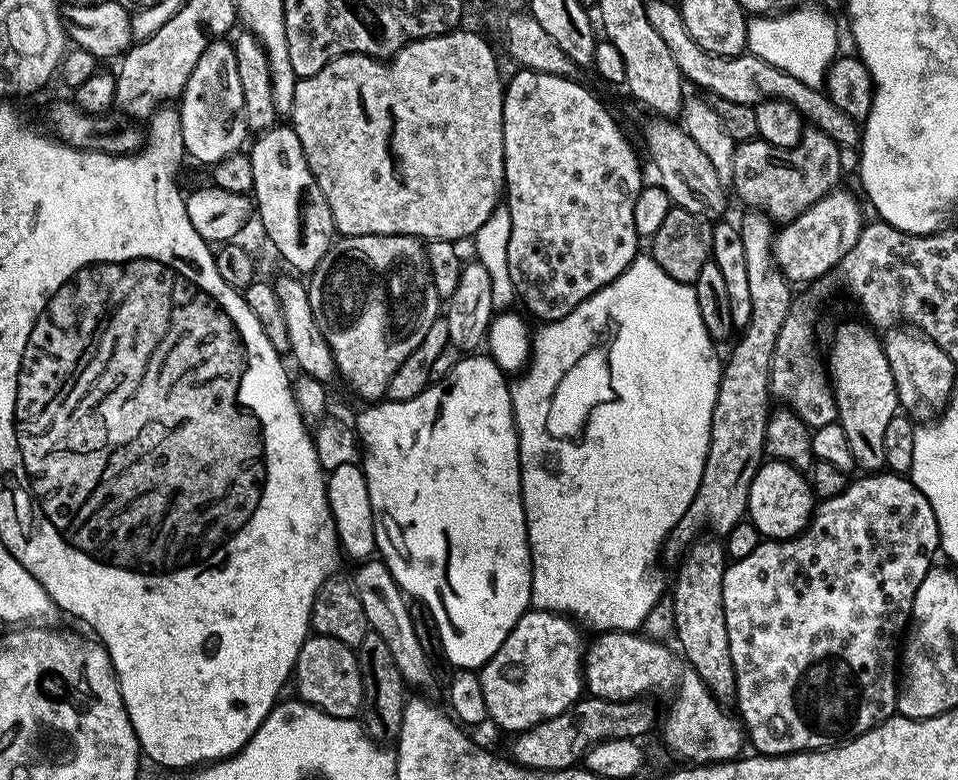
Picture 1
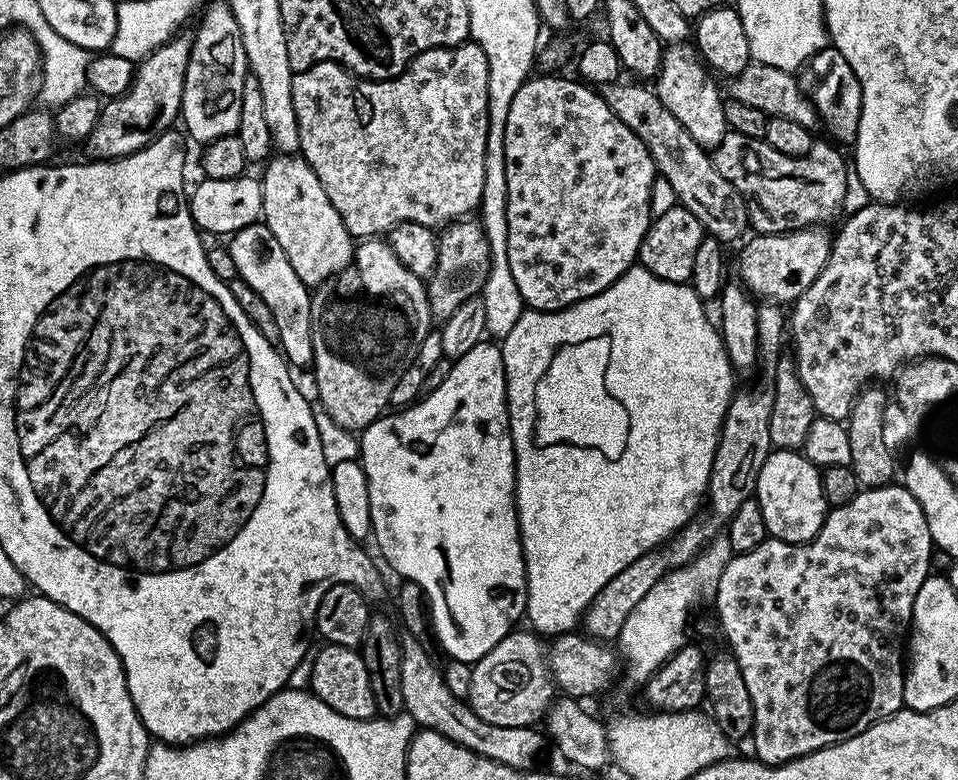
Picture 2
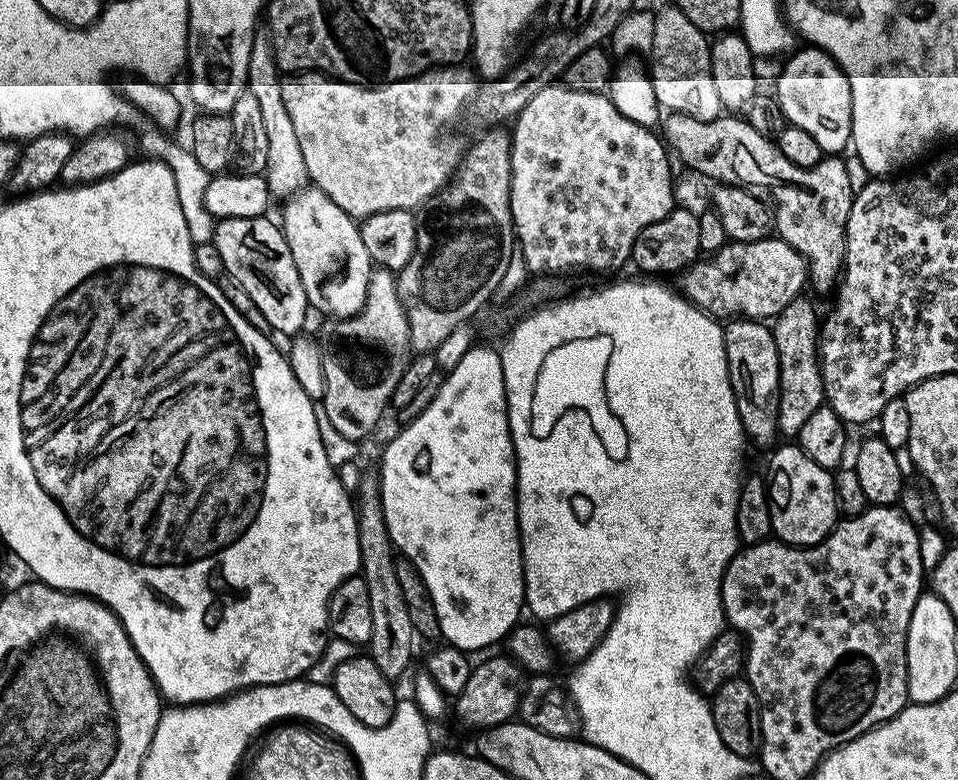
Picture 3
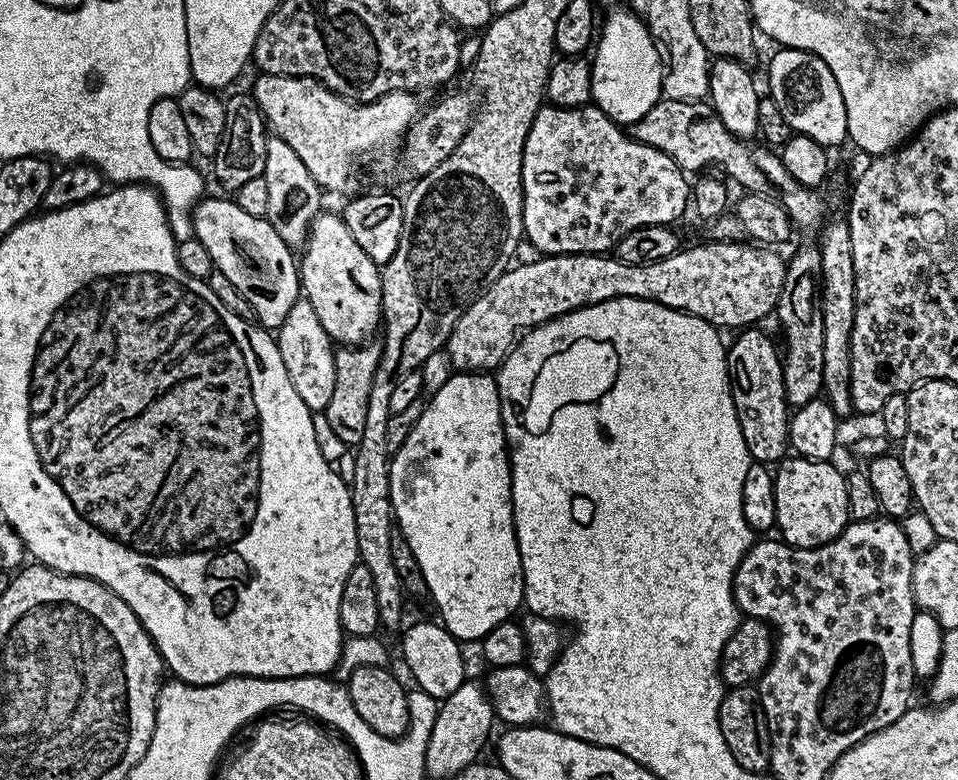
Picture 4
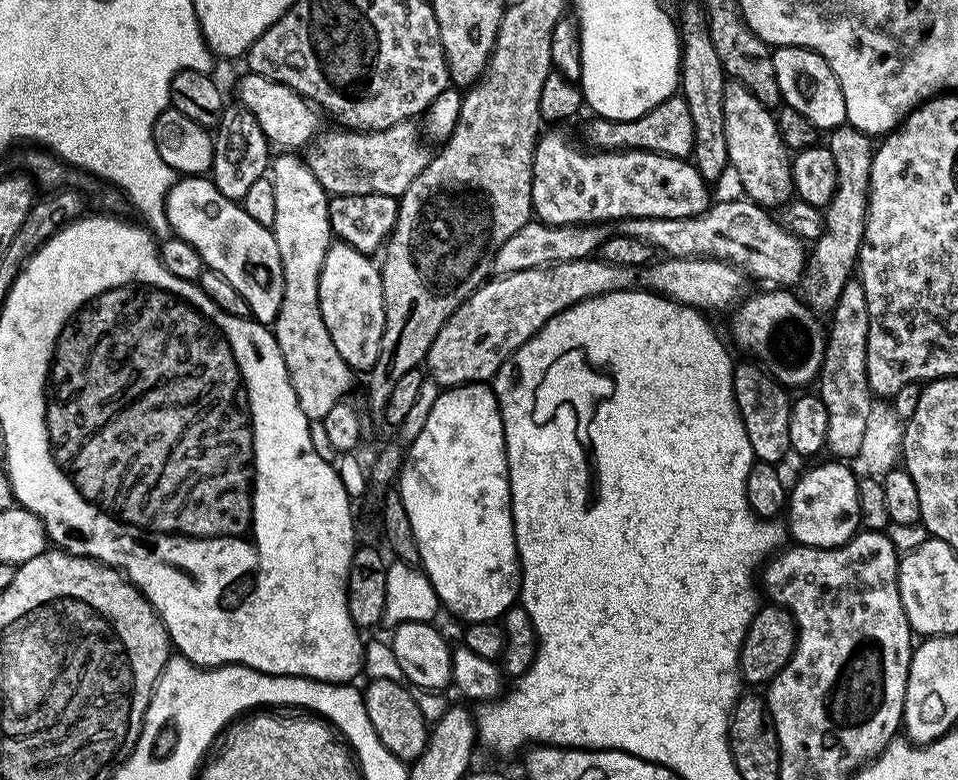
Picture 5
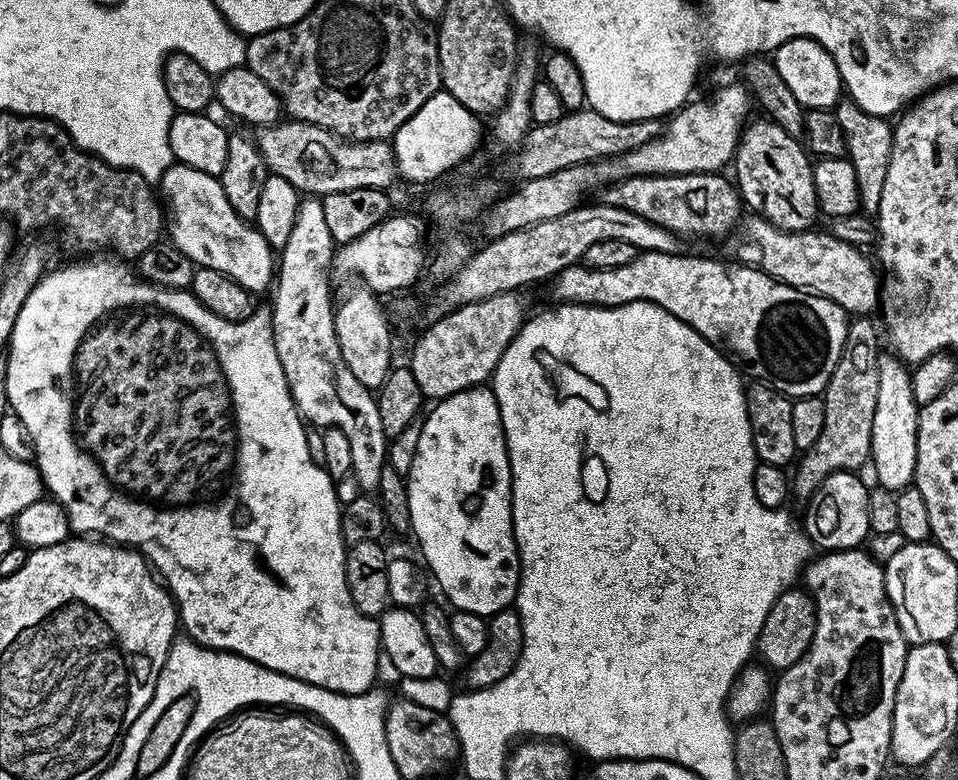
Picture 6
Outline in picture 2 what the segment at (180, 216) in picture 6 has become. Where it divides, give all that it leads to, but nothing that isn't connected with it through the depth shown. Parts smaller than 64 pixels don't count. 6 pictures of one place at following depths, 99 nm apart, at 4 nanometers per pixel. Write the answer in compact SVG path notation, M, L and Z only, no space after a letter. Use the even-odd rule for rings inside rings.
M257 222L232 233L226 246L234 258L239 279L245 280L258 293L258 298L270 306L274 322L278 322L279 351L293 369L307 369L312 363L312 297L309 285L294 274L294 266L286 258L286 250L278 246L278 238L270 234L268 225Z

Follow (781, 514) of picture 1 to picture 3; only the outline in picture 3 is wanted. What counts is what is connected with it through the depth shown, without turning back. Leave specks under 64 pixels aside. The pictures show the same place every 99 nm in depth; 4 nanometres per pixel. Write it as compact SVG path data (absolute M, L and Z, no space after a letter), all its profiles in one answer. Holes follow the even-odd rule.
M795 443L782 444L771 453L773 456L768 460L766 471L772 536L793 546L821 544L838 523L833 473L818 466L818 462L814 462L814 458L806 455Z

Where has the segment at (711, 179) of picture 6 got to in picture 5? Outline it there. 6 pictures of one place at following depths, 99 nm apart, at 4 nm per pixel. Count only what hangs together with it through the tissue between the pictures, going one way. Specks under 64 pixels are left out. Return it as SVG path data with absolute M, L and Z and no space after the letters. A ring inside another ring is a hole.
M545 131L536 141L532 163L532 211L540 223L607 225L608 220L619 222L626 214L642 218L690 218L710 207L709 181L704 180L695 163L687 159L657 152L602 152L584 148L579 148L564 132Z

